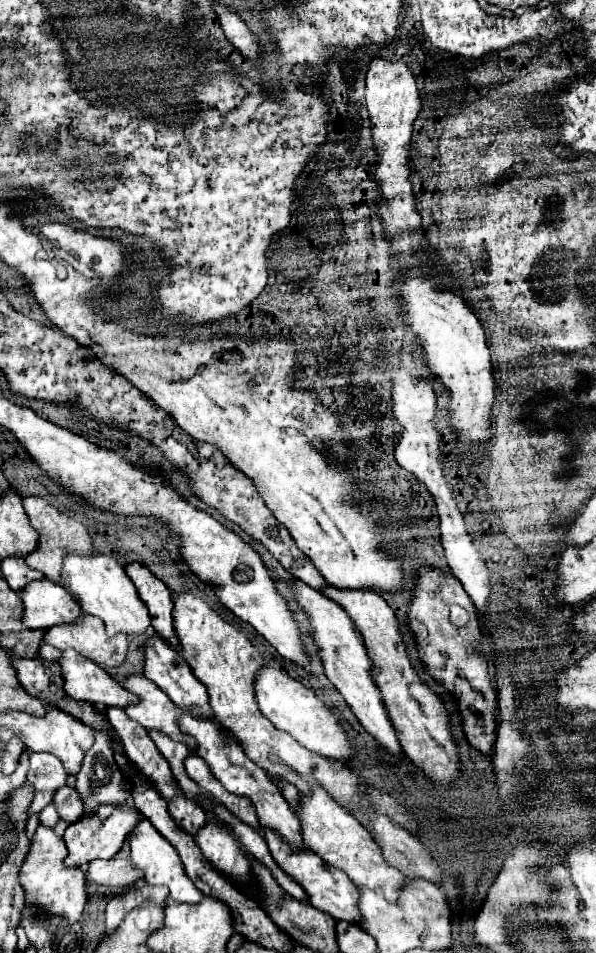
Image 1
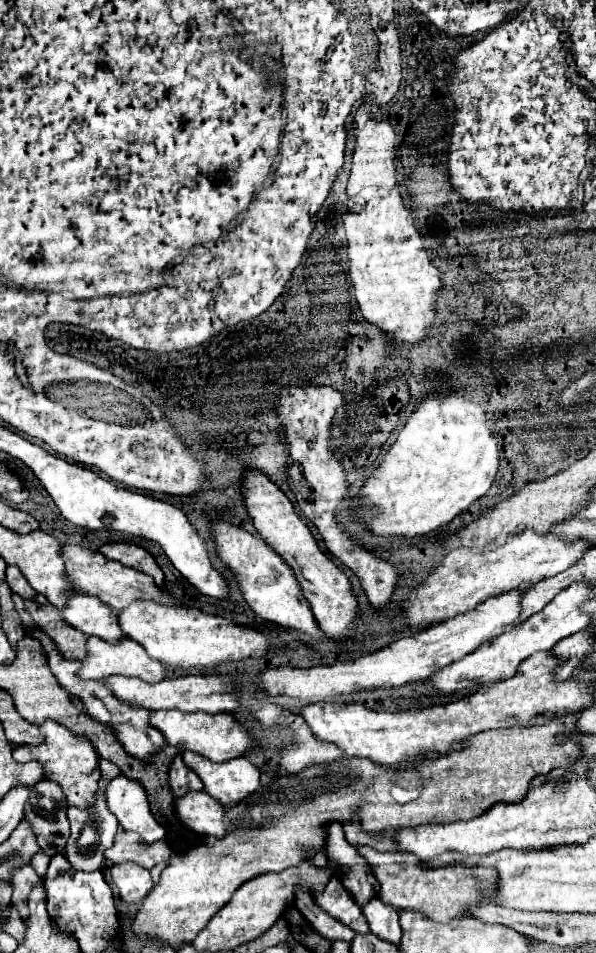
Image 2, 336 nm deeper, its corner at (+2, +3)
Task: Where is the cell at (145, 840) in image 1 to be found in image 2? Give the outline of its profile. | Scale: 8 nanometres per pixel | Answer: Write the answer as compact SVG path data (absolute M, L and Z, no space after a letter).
M124 774L116 776L106 784L106 804L108 810L118 818L120 826L124 830L138 832L144 842L152 844L164 838L164 828L150 812L148 798L140 782L134 782Z

